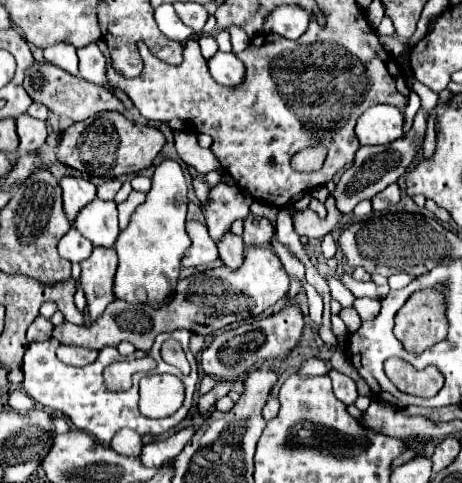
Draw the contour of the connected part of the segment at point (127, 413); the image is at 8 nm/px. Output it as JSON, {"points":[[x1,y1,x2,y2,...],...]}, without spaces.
{"points":[[174,330,174,332,164,332,164,334,158,334,154,346,148,350,148,356,152,356,158,366,156,366,156,372,160,370,172,370,170,366,166,366,166,362,158,360,158,346,162,346,164,340,168,338,174,338,182,344,186,356,188,356,188,362,192,366,192,374,188,376,182,376,182,382,186,384,186,400,184,400,184,406,168,416,168,418,160,418,160,420,150,420,150,418,144,418,140,412,138,412,138,386,132,386,130,390,126,392,108,392,104,390,104,380,102,380,102,370,116,362,116,360,122,360,122,356,118,354,116,348,104,348,100,350,100,356,96,362,84,366,84,368,74,368,74,366,68,366,68,364,62,364,58,358,56,358,56,348,58,348,58,342,52,338,52,340,46,340,46,342,32,342,26,352,24,352,24,364,22,364,22,372,24,372,24,382,22,382,22,388,26,390,26,394,36,400,38,404,50,408,50,410,58,410,62,414,66,414,72,424,78,428,78,430,84,430,88,434,92,434,98,442,104,442,104,444,110,444,112,440,112,434,116,434,116,430,120,428,132,428,136,430,140,436,142,434,164,434,168,432,170,428,178,426,190,406,193,405,194,393,197,390,197,385,200,382,198,363,194,354,188,350,188,340,190,340,192,332,190,330]]}

